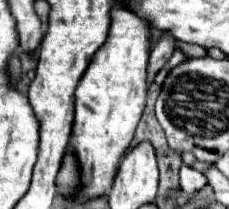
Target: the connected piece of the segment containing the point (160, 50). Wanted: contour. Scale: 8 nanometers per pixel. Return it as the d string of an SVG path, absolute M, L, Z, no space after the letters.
M163 34L159 44L155 44L155 48L151 50L151 56L149 56L149 66L147 66L147 82L153 84L155 80L155 74L165 66L165 62L171 58L173 54L173 44L175 44L175 38Z

